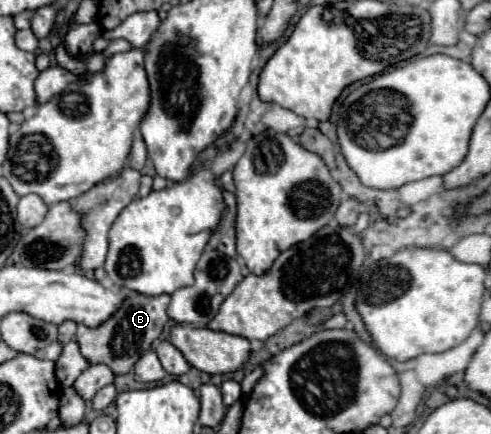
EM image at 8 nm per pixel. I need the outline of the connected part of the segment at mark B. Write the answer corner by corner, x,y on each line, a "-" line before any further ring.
131,293
123,307
117,311
117,315
113,315
113,319
109,319
107,323
103,323
97,329
89,329
85,325
77,325
77,333
75,339
79,343
81,355
89,361
89,363
103,363
109,365
111,371
115,375
125,375
129,373
135,363
141,359
141,355
145,355
153,341
161,335
163,325
167,323
167,305
169,305
169,295
159,295
159,297
145,297
145,295
137,295

